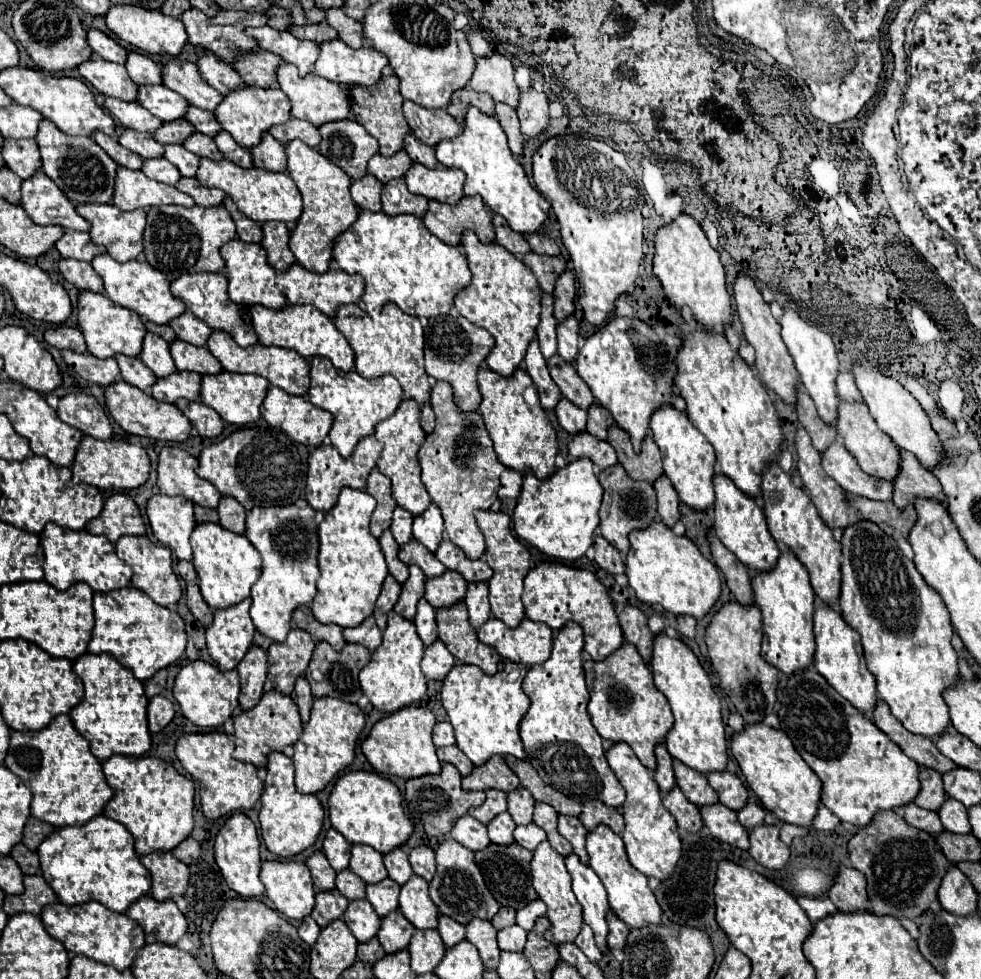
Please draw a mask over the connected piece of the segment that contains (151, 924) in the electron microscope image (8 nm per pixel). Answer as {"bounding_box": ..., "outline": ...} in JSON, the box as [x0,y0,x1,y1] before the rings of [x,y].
{"bounding_box":[126,896,188,944],"outline":[[[142,896],[126,910],[126,916],[136,920],[146,934],[152,934],[162,944],[176,944],[188,928],[184,914],[172,900],[158,902],[150,896]]]}

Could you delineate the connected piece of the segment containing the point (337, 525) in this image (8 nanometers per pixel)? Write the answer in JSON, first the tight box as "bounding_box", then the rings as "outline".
{"bounding_box":[312,488,388,628],"outline":[[[344,488],[338,504],[326,514],[320,524],[320,580],[318,596],[314,598],[312,614],[322,624],[338,624],[340,628],[360,626],[362,620],[372,616],[382,582],[388,568],[378,540],[370,532],[370,516],[376,500],[366,490]]]}

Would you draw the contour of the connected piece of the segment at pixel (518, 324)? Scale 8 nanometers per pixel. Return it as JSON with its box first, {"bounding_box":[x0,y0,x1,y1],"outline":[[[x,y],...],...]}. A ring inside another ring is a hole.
{"bounding_box":[454,232,542,376],"outline":[[[466,232],[462,236],[462,248],[466,250],[472,270],[472,284],[466,290],[458,292],[454,306],[464,318],[480,328],[486,328],[494,336],[496,346],[494,352],[490,352],[486,358],[486,366],[500,376],[512,376],[512,372],[520,368],[528,344],[536,338],[542,288],[534,274],[502,246],[494,242],[482,244],[474,232]]]}

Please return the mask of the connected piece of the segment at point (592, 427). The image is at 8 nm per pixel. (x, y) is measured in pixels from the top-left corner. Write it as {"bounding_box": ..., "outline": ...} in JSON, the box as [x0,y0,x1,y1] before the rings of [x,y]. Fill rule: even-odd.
{"bounding_box":[586,404,614,440],"outline":[[[598,404],[590,406],[590,410],[588,410],[588,428],[586,428],[586,432],[598,436],[600,440],[606,440],[608,428],[610,428],[612,424],[614,424],[614,420],[612,420],[612,416],[610,416],[610,412],[608,412],[606,408],[602,408],[602,406],[598,406]]]}

